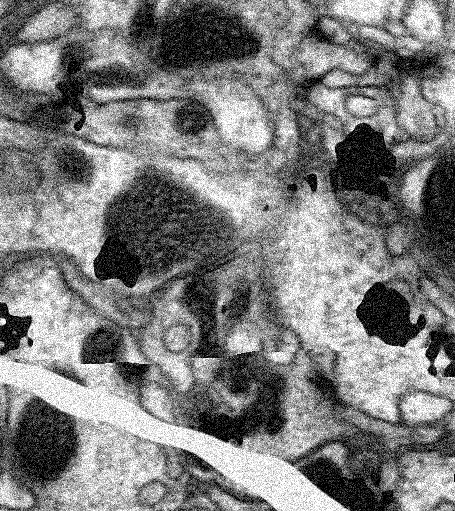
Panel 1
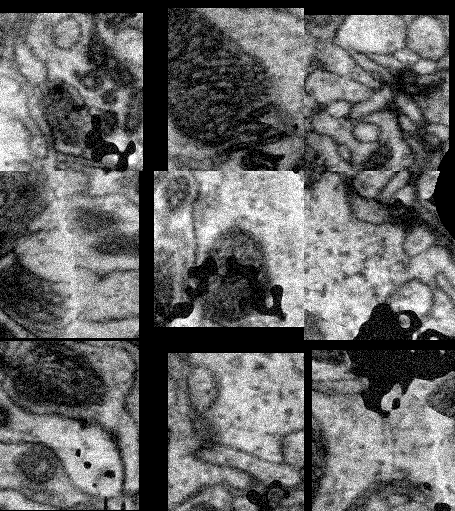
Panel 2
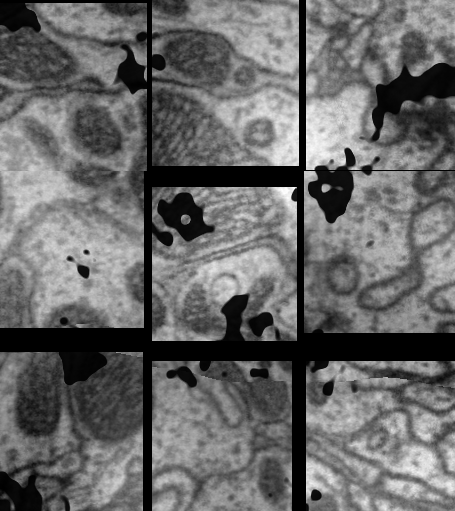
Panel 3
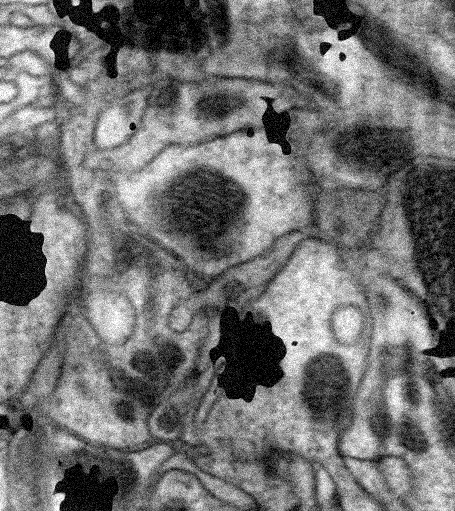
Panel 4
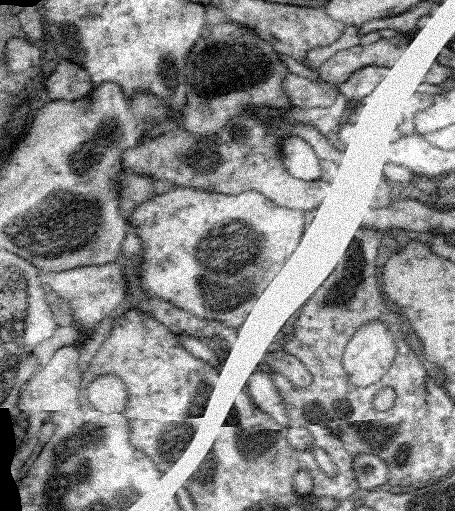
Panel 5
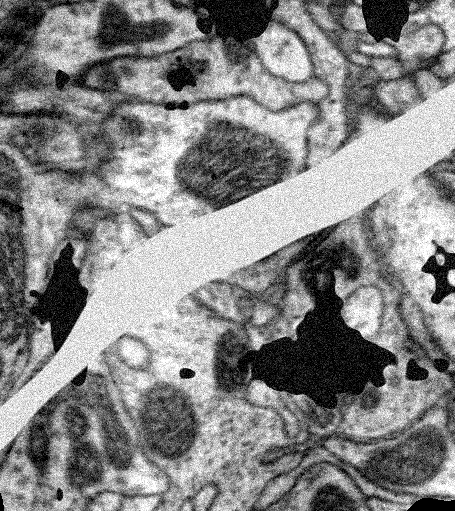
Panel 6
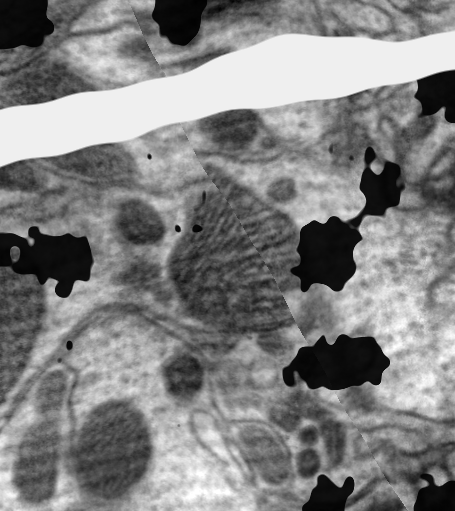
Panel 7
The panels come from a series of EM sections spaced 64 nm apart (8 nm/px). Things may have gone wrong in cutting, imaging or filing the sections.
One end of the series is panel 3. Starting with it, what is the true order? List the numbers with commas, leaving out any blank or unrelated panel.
3, 7, 2, 1, 6, 4, 5

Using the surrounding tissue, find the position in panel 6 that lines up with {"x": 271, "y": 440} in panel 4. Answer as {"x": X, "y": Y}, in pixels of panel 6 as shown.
{"x": 228, "y": 458}

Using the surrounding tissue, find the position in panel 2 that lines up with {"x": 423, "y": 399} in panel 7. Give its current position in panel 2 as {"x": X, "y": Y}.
{"x": 264, "y": 442}

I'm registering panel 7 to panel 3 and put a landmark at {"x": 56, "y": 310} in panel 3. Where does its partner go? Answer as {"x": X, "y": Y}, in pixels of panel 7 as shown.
{"x": 94, "y": 404}

